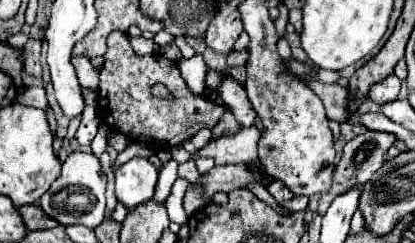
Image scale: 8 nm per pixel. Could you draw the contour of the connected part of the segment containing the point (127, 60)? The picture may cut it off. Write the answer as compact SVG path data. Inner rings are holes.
M116 31L108 35L108 49L104 53L104 65L100 69L98 115L112 131L126 135L130 141L174 147L184 139L196 135L200 129L214 127L224 111L224 105L218 105L208 97L196 95L188 89L186 81L180 77L178 63L162 57L160 53L138 57L134 55L124 33ZM156 83L162 83L172 93L174 101L152 97L152 85Z

